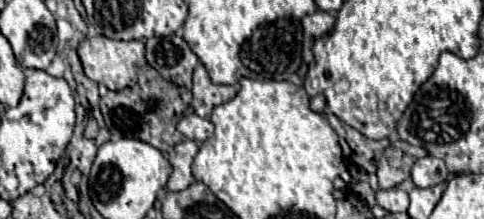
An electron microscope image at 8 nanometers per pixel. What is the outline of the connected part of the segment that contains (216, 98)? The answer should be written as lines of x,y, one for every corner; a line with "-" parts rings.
198,64
194,68
194,84
192,84
192,108
198,116
206,118
210,116
212,108
226,102
224,98
224,86
218,86
218,84
212,84
210,78
208,78
208,72
202,64

